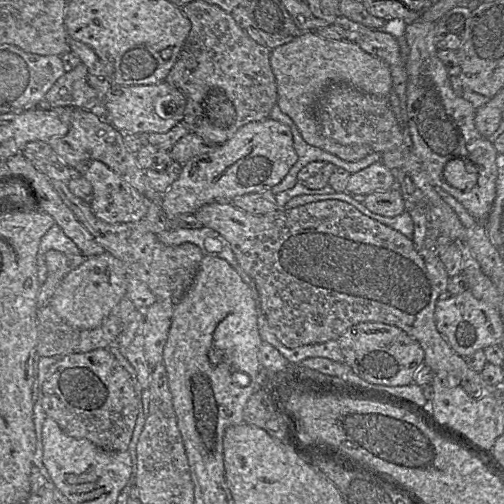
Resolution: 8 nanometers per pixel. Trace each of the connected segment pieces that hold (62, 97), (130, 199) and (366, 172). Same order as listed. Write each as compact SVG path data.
M79 63L65 72L46 93L43 103L51 108L74 107L100 114L99 92L88 84L87 67Z
M93 160L88 162L79 173L86 178L91 186L92 193L89 206L93 214L100 220L109 223L136 222L144 218L152 202L134 189L129 183L122 180L119 175L112 171L104 163Z
M381 161L350 175L346 191L352 195L368 195L376 191L387 191L396 186L392 171Z

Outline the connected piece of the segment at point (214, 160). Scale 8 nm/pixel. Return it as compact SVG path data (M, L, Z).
M270 117L249 122L240 127L225 143L185 162L178 178L162 194L160 206L169 220L175 220L180 214L194 214L198 208L211 202L231 202L239 195L270 190L286 176L297 159L293 135L288 125Z

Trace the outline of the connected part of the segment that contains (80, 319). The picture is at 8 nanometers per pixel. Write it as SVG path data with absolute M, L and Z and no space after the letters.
M109 253L85 258L83 263L69 272L57 287L50 301L56 314L68 325L81 330L99 327L112 309L126 295L126 272L121 262Z

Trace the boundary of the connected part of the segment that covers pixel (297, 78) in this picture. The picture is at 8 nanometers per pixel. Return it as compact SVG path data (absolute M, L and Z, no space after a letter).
M305 31L271 50L270 65L276 79L277 105L293 120L305 142L348 162L357 162L372 153L367 145L342 145L324 136L315 117L315 101L331 82L342 82L365 93L388 98L392 76L386 62L365 52L355 42L326 39L315 31Z

